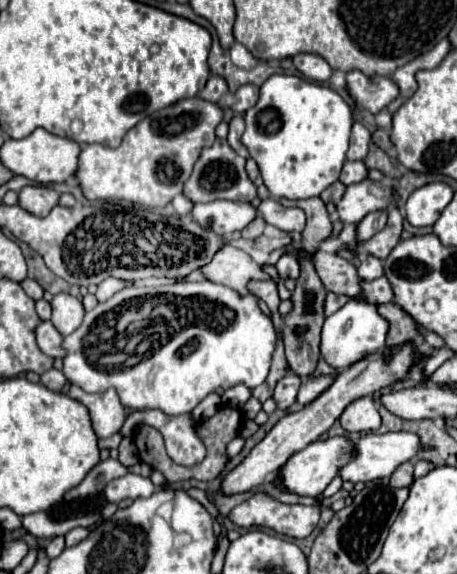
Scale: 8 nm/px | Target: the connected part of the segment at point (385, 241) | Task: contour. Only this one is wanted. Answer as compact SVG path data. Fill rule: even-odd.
M391 206L389 208L389 220L387 220L387 226L375 234L371 240L367 240L363 246L357 244L353 246L357 252L361 252L361 248L381 260L387 258L387 254L391 254L391 250L399 244L401 240L401 232L403 232L403 214L399 208Z

